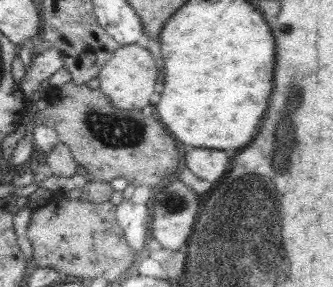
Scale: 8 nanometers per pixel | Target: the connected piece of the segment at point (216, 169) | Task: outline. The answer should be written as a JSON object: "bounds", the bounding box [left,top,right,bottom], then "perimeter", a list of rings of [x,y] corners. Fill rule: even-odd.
{"bounds":[184,148,231,182],"perimeter":[[[194,148],[184,156],[187,169],[191,170],[196,178],[206,182],[216,182],[218,178],[222,178],[222,174],[226,174],[230,169],[231,159],[231,154],[224,150],[204,148]]]}

